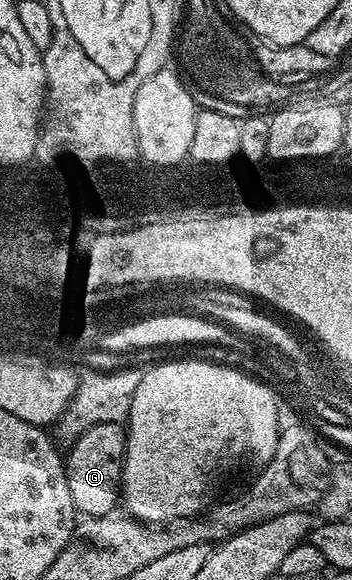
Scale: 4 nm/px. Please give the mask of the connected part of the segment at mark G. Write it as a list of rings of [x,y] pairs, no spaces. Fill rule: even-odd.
[[[102,422],[91,424],[79,433],[80,436],[66,452],[64,473],[66,486],[70,486],[70,498],[74,498],[74,506],[81,517],[110,516],[117,511],[122,500],[122,481],[124,479],[124,451],[128,445],[128,434],[123,423]]]

